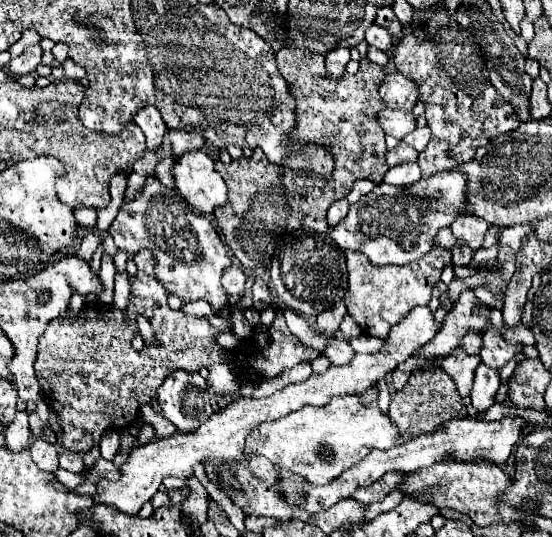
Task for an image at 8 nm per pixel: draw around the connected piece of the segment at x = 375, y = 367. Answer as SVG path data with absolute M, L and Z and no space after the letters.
M423 305L415 307L409 311L401 323L393 325L387 339L383 341L385 345L371 355L359 355L355 353L353 363L347 363L345 367L329 365L327 371L323 373L311 373L309 379L303 383L291 383L283 387L281 391L273 393L271 397L265 399L253 399L253 397L239 397L233 401L225 411L213 413L213 419L203 423L197 431L193 433L181 433L177 431L171 437L157 439L151 443L145 443L141 447L133 447L127 463L119 465L121 479L109 481L109 479L99 479L95 483L97 491L93 495L93 507L95 505L109 505L115 511L121 511L125 515L135 515L145 501L149 501L157 491L159 485L163 483L165 477L189 477L193 473L193 467L201 461L211 461L211 459L227 459L227 461L237 461L237 457L243 455L245 449L245 437L259 427L265 421L275 421L291 411L297 411L305 405L311 407L323 407L337 395L351 395L351 393L361 393L369 389L373 383L377 383L385 373L391 373L399 363L407 361L419 347L429 343L437 333L441 331L441 323L433 319L433 311Z

